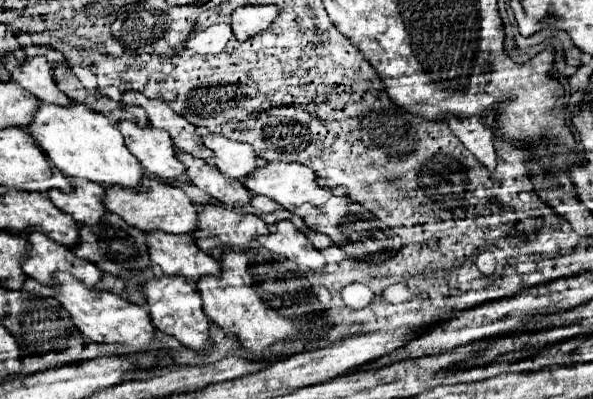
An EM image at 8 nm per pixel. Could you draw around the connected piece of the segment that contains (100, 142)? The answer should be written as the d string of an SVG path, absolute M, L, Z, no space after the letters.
M41 103L27 131L47 153L53 165L67 177L89 179L103 187L119 185L137 189L141 185L143 167L137 163L137 157L133 157L131 151L125 147L123 135L121 131L117 131L117 125L113 125L107 117L95 113L89 107L59 107L51 103Z

